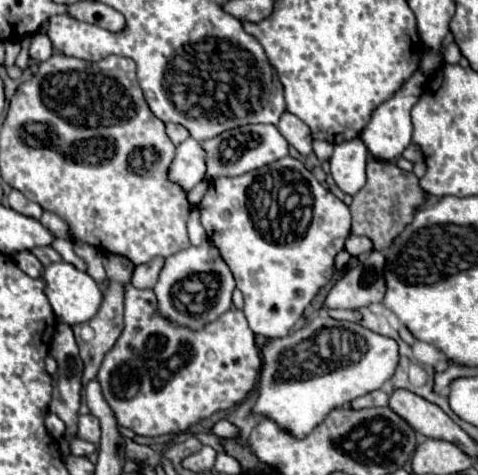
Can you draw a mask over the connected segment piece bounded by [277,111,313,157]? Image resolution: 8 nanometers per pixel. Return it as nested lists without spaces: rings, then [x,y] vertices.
[[[285,111],[281,115],[281,121],[277,123],[277,129],[289,141],[289,145],[293,145],[303,157],[313,153],[313,149],[311,149],[311,141],[313,141],[311,131],[309,131],[309,127],[299,117],[295,117],[293,113]]]

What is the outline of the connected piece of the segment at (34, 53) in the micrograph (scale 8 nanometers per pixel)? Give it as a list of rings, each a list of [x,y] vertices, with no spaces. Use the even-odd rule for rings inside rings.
[[[35,33],[31,37],[31,45],[29,45],[29,57],[35,59],[35,61],[45,61],[49,59],[53,53],[53,47],[51,47],[51,41],[45,33]]]

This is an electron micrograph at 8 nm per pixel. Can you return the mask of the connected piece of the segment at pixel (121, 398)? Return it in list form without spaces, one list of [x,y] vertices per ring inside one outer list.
[[[131,283],[125,285],[125,329],[113,349],[105,355],[97,373],[103,397],[115,413],[117,425],[127,427],[143,437],[181,433],[217,411],[233,409],[247,397],[257,379],[259,345],[239,309],[229,309],[203,331],[189,331],[185,327],[171,325],[159,315],[151,289],[135,289]]]

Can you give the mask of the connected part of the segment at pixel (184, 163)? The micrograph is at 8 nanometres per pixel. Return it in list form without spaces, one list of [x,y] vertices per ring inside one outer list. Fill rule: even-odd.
[[[189,137],[177,147],[175,159],[169,165],[169,181],[175,181],[185,193],[189,193],[205,177],[205,151],[201,143]]]

